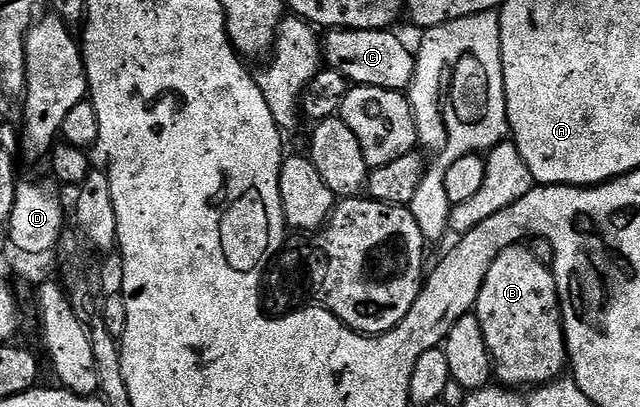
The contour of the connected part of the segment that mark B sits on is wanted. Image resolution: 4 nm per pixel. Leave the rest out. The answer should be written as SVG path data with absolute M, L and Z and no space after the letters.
M525 246L505 247L496 257L496 261L492 261L488 277L484 277L480 297L474 302L472 314L478 318L486 347L490 351L492 371L499 384L510 389L529 389L552 383L567 370L562 306L558 303L558 286L553 270L536 261L536 257Z

